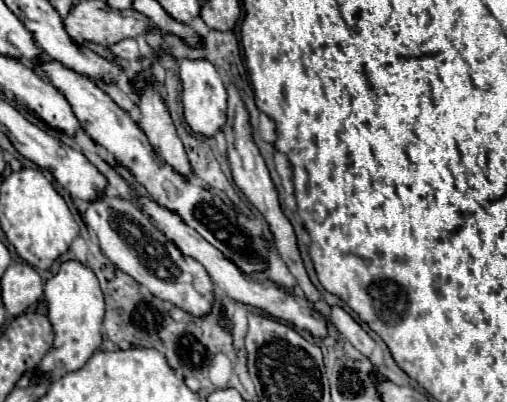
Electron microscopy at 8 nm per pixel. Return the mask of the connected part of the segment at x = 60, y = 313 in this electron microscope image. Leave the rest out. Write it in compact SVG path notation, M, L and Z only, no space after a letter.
M64 262L58 274L46 282L44 296L48 300L48 318L54 328L54 344L42 362L30 372L32 382L58 380L68 372L80 370L102 344L100 324L104 318L104 296L94 272L88 266L80 262Z

